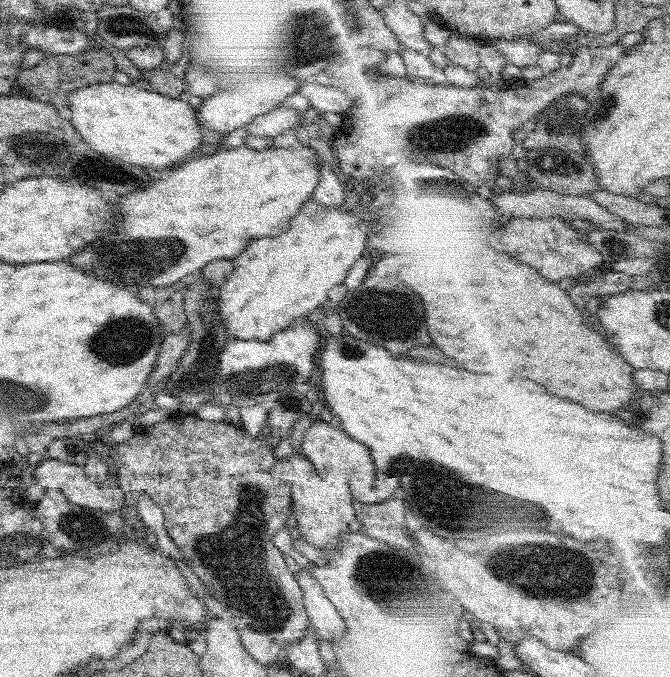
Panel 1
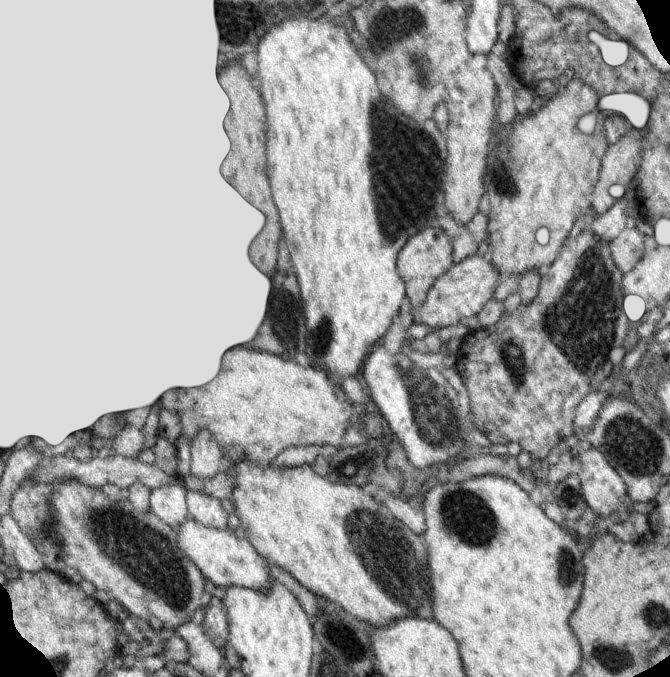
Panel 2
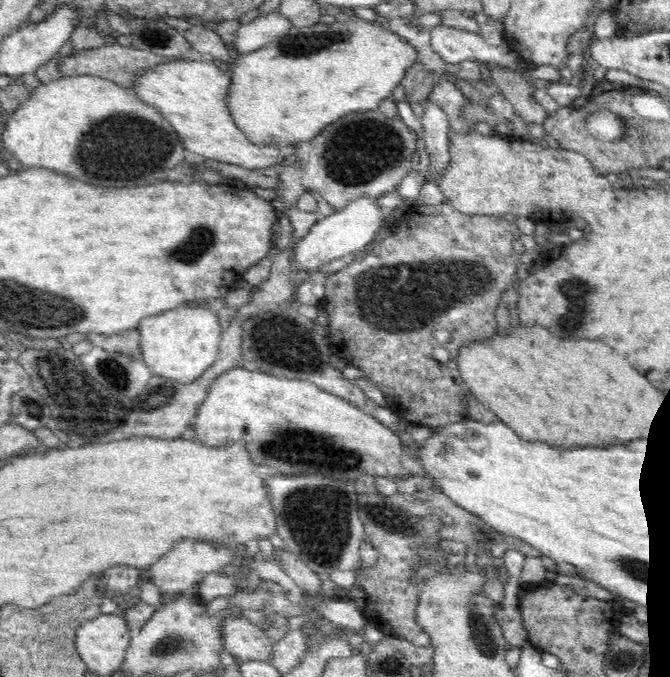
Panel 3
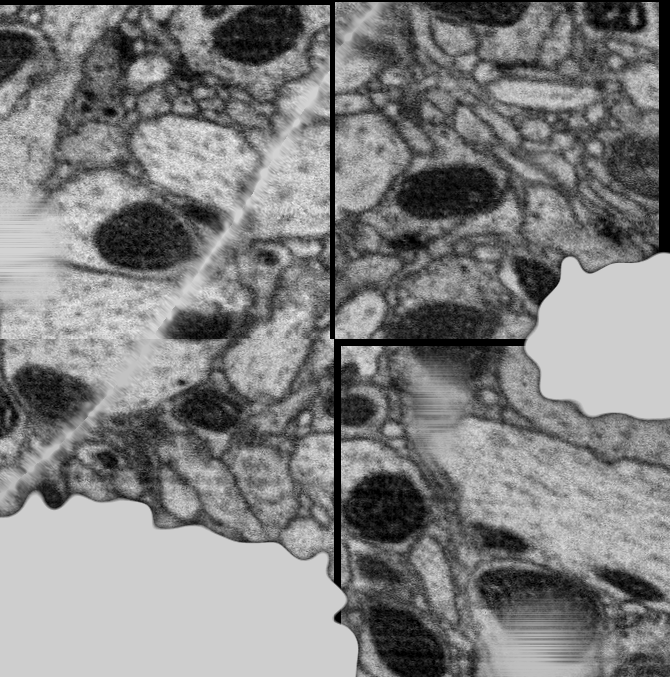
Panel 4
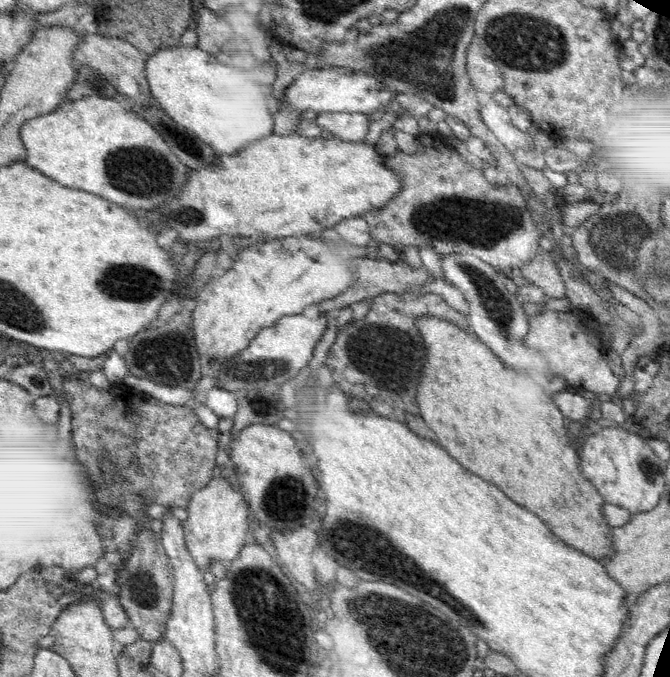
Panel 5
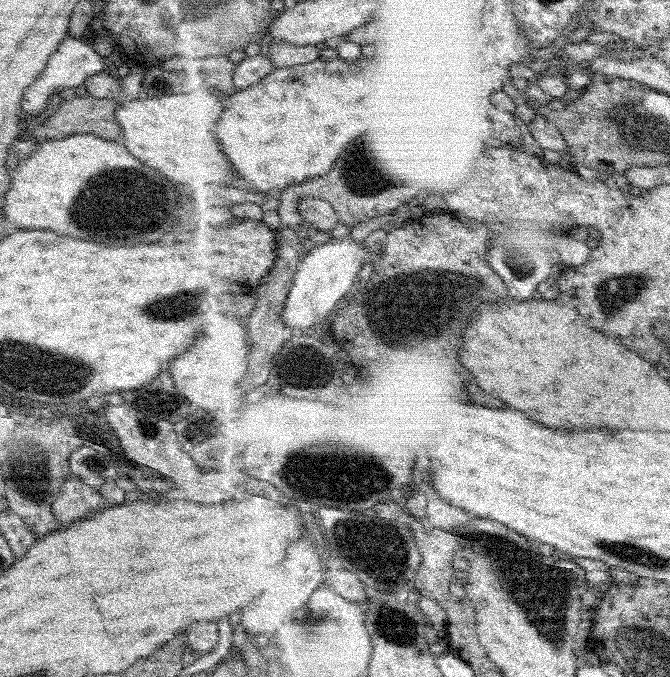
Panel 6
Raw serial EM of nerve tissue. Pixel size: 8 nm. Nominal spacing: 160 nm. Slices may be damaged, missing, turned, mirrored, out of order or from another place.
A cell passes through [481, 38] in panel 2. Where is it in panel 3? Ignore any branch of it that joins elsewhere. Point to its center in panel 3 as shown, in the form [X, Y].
[534, 676]

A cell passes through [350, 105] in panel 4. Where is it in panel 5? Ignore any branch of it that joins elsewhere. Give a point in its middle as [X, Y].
[350, 128]

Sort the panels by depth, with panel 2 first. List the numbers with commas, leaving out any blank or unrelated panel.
2, 1, 5, 4, 6, 3

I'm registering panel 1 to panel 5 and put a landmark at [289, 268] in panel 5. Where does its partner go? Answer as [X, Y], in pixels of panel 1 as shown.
[284, 259]

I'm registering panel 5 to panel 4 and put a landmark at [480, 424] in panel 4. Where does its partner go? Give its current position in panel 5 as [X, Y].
[402, 444]

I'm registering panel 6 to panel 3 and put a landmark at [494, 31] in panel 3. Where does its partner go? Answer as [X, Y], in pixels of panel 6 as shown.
[493, 37]

